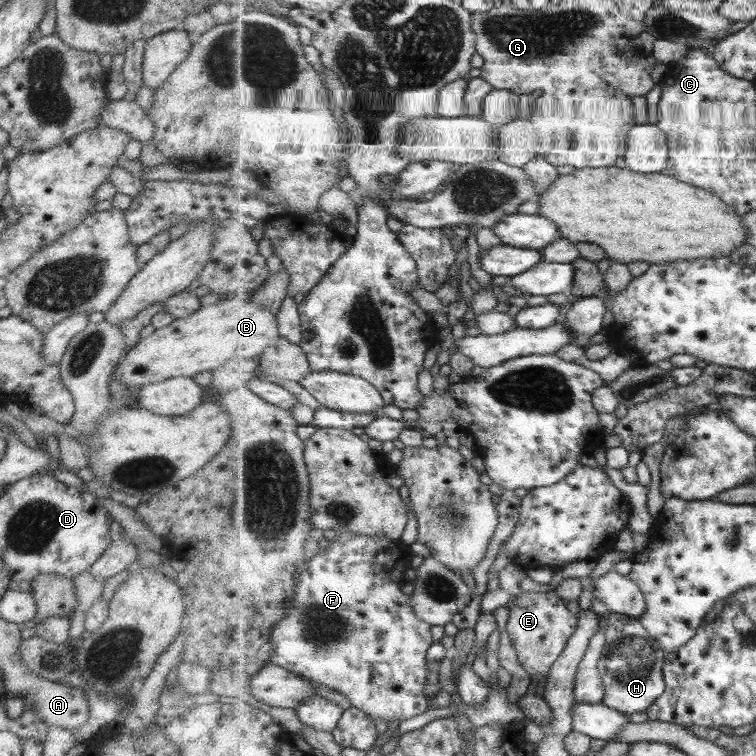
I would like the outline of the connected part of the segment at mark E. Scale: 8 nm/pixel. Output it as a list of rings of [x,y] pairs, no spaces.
[[[551,591],[527,592],[518,594],[513,607],[502,620],[503,628],[508,632],[518,652],[522,667],[531,676],[541,674],[548,678],[555,662],[562,656],[571,636],[578,630],[578,618],[571,612],[569,603]]]

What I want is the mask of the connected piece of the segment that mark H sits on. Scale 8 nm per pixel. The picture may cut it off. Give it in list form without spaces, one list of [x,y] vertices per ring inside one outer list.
[[[612,614],[605,625],[606,650],[599,665],[606,686],[605,706],[625,713],[646,712],[666,692],[666,650],[649,635],[640,619]]]

